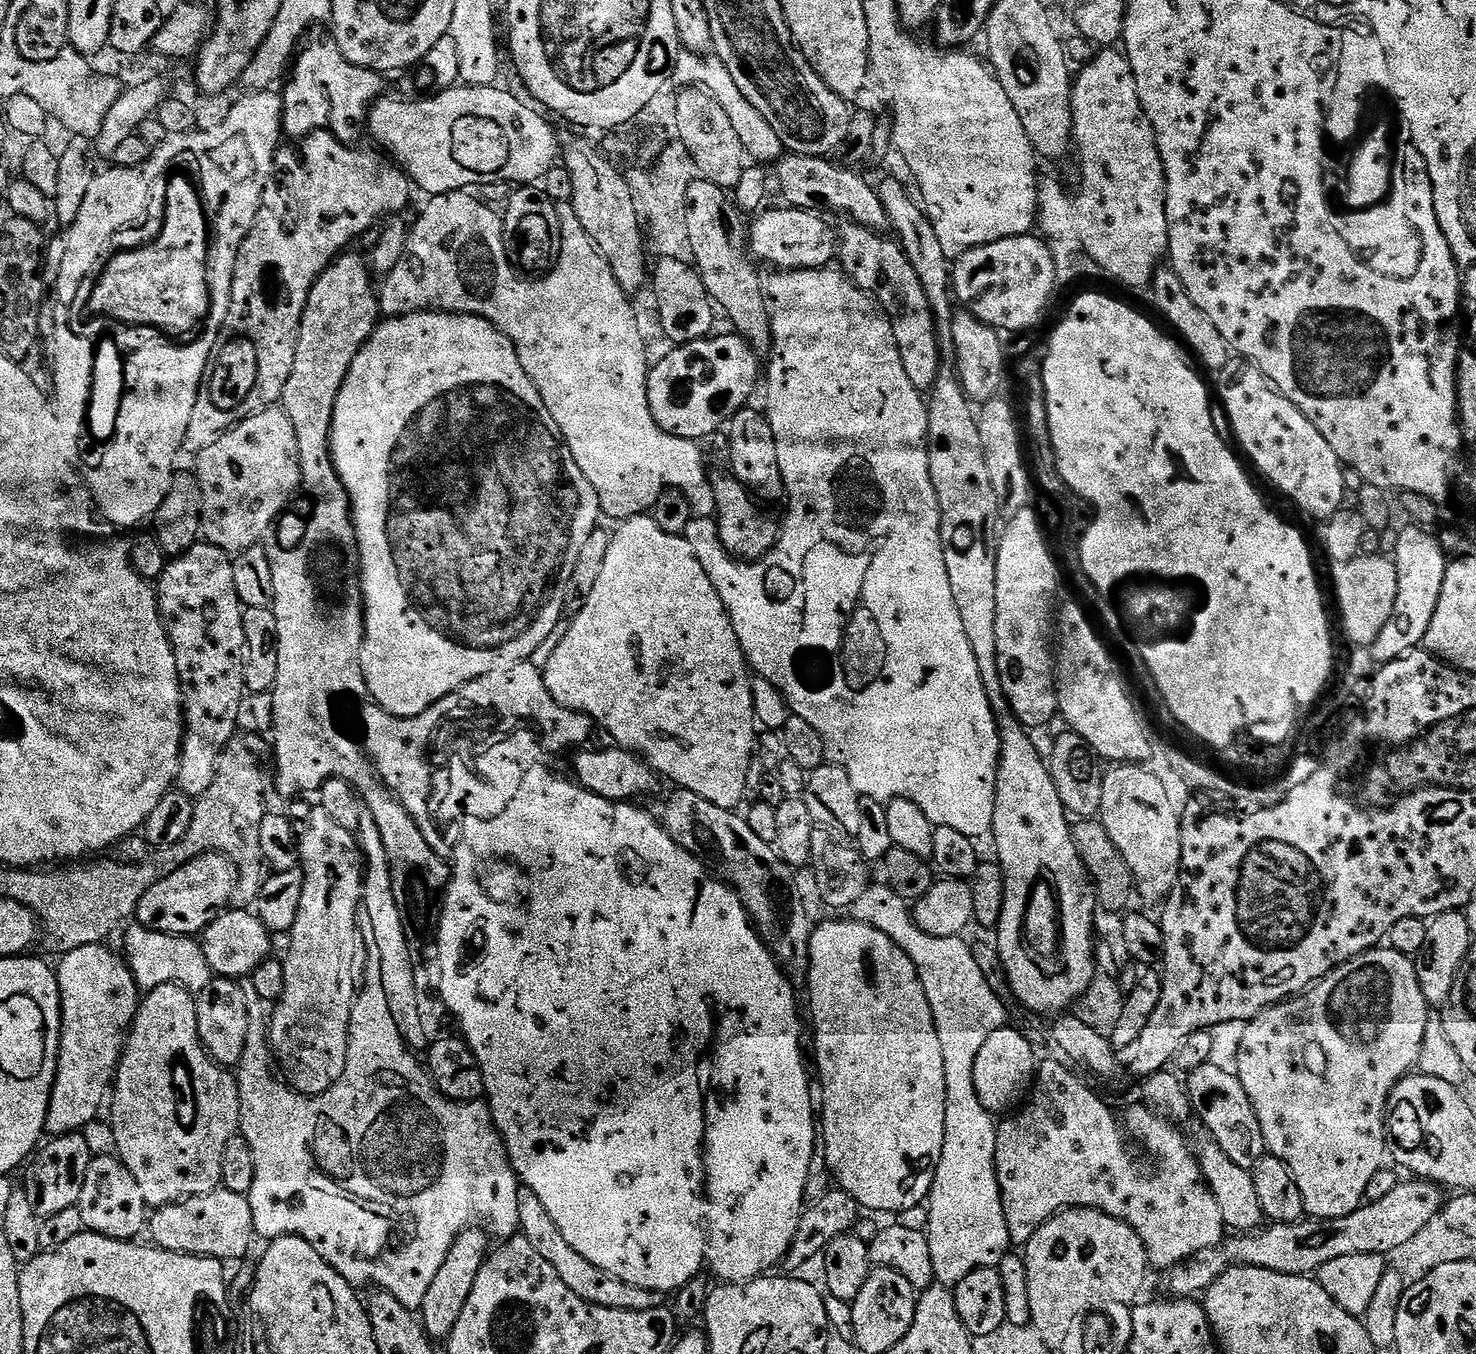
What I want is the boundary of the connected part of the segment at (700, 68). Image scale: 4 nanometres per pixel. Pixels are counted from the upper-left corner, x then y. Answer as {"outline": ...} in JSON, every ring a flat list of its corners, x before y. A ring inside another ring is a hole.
{"outline":[[687,50,680,51,672,80,680,83,681,89,699,86,705,92,712,93,712,96,722,106,722,110,726,110,730,122,734,122,734,130,738,133,738,138,749,157,761,156,764,160,776,162,785,155,784,143,775,132,774,126,770,126,770,122,766,122,766,118,762,118,762,114,758,114,758,110,754,110,754,106,750,106,746,94,742,94,742,90,738,90,738,82,734,82,734,78,730,78,730,70,726,70,726,66,719,56]]}

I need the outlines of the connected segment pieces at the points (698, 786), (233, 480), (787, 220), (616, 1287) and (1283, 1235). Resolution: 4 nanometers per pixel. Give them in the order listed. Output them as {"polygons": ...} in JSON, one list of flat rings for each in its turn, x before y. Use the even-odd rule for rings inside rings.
{"polygons":[[[648,514,631,516,617,528,620,529,612,532,610,550,606,553,606,562,602,562,602,574,598,574,598,582,594,582,594,590,590,593,590,598,586,598,586,606,582,606,578,615,571,617,572,625,563,629,564,637,555,641,556,649,549,654,548,661,542,664,546,690,550,690,552,697,562,706,586,714,599,727,601,724,616,739,613,741,619,747,627,748,629,752,635,752,637,756,647,760,653,772,663,779,665,776,666,779,673,780,677,789,698,794,706,798,706,802,714,802,714,806,739,809,739,804,748,792,746,778,758,748,758,725,752,697,753,677,738,642,738,634,734,634,734,626,730,622,726,606,718,590,714,590,714,582,710,582,706,571,695,557,693,546,690,546,683,535,666,531]],[[276,406,224,431,195,460,194,475,204,499,200,515,203,539,229,554,257,547,301,487,298,438,290,418]],[[791,206,769,207,750,224,750,247,757,261,765,260,776,270,827,268,838,256,838,232,823,220,821,213]],[[521,1187,518,1194,518,1218,520,1219,520,1232,530,1242,530,1246,534,1246,534,1250,538,1250,538,1254,542,1254,542,1258,546,1258,546,1262,550,1262,550,1266,554,1266,558,1278,562,1278,562,1282,566,1282,566,1286,570,1290,574,1290,574,1294,578,1294,589,1304,621,1308,631,1312,645,1312,651,1308,661,1307,661,1293,642,1290,638,1286,622,1282,611,1276,609,1272,604,1272,598,1266,594,1266,594,1262,577,1254,574,1246,570,1246,570,1242,566,1242,566,1238,562,1238,562,1230,558,1230,558,1226,554,1226,554,1218,550,1218,550,1214,546,1214,546,1206,542,1206,542,1202,538,1202,538,1198,529,1188]],[[1425,1180,1411,1181,1397,1183,1384,1198,1369,1201,1358,1211,1342,1218,1305,1218,1298,1224,1272,1222,1251,1234,1237,1235,1237,1240,1225,1239,1220,1247,1202,1250,1197,1256,1175,1264,1167,1273,1168,1288,1172,1291,1169,1293,1176,1298,1199,1297,1227,1268,1233,1266,1254,1266,1291,1276,1306,1276,1319,1273,1326,1262,1334,1262,1338,1258,1389,1255,1394,1248,1411,1240,1443,1209,1444,1192,1438,1184]]]}

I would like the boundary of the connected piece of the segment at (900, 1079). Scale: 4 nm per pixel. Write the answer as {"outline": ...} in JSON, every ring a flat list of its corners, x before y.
{"outline":[[855,918,848,920,824,920,812,929,810,954,808,955,808,1004,812,1007,812,1032,816,1035,816,1072,820,1075,818,1092,824,1095,822,1108,822,1139,826,1144,826,1162,831,1179,841,1189,852,1195,861,1209,872,1212,910,1210,910,1206,924,1204,932,1188,938,1162,942,1158,942,1142,946,1142,946,1061,942,1058,942,1042,938,1042,938,1030,934,1026,934,1014,926,998,926,990,920,981,914,962,889,936,874,926]]}

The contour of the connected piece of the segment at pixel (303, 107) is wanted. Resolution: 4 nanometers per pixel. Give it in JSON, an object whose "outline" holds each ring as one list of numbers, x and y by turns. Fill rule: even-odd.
{"outline":[[327,27,309,28,282,88,283,135,303,138,309,136,311,132,327,130,342,141,351,141,350,138,355,134,356,128,365,127,372,105,381,99,385,91,384,80,385,77,381,73,372,72,368,68,359,68,350,63,342,54,335,35]]}

